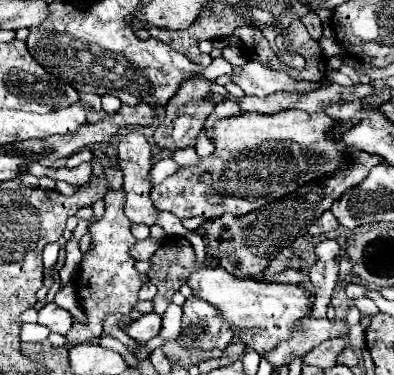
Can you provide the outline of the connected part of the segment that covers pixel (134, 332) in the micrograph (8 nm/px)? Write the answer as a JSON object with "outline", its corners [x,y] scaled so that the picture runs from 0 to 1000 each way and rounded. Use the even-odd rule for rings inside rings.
{"outline":[[[376,835],[350,845],[345,856],[299,856],[299,872],[340,909],[350,915],[371,915],[376,904],[396,899],[411,867],[411,845],[396,835]]]}

